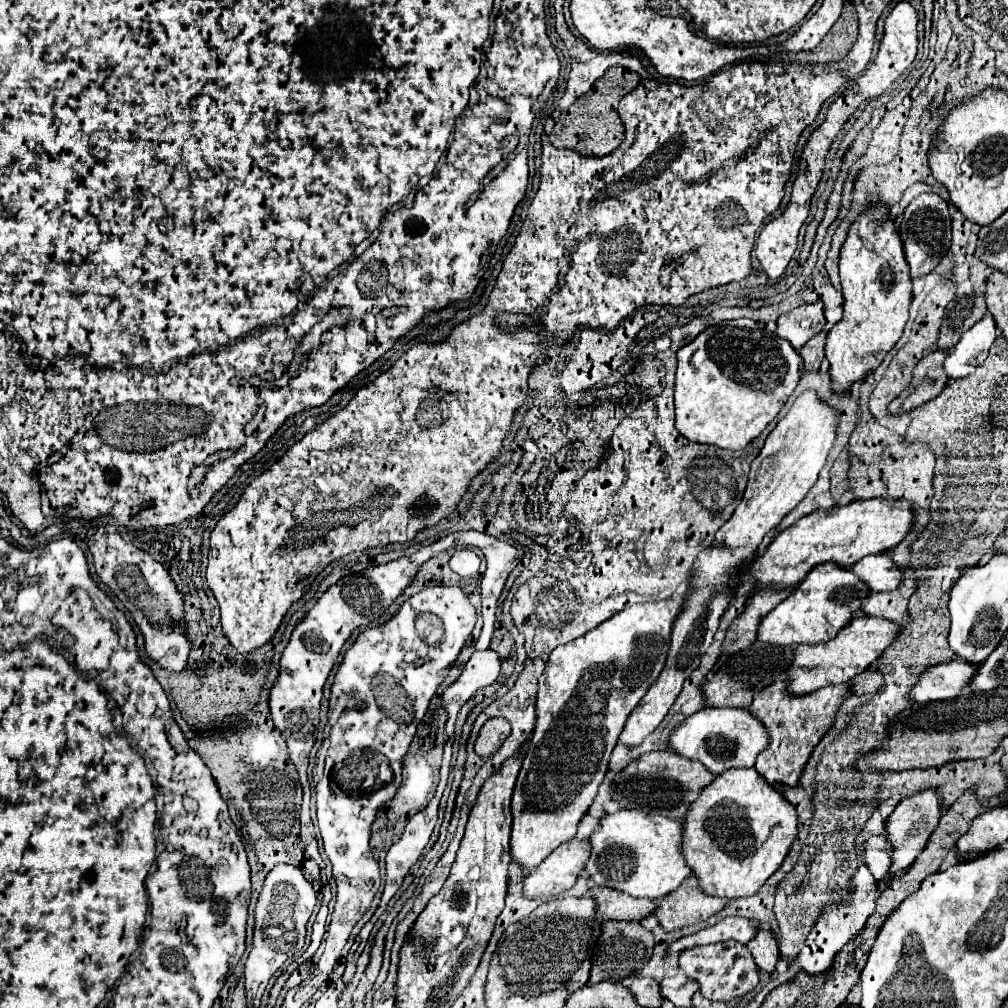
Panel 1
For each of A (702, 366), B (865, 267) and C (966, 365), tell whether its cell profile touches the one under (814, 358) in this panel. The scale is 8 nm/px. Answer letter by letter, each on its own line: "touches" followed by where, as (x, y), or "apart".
A: touches (800, 360)
B: touches (824, 344)
C: apart

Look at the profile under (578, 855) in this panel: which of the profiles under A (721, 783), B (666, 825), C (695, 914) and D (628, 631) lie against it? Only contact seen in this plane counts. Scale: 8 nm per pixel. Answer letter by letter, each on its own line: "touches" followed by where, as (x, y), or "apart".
A: apart
B: touches (588, 855)
C: apart
D: touches (551, 853)

